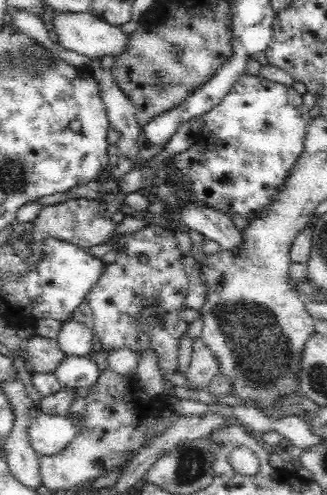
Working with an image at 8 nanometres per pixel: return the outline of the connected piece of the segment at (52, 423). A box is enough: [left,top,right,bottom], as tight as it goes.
[28,412,76,456]

